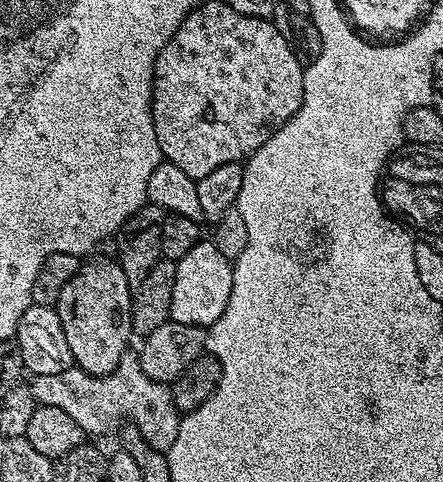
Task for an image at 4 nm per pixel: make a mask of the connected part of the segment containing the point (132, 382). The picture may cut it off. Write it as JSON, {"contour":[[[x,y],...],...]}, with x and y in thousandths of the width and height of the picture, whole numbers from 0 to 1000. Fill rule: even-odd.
{"contour":[[[280,739],[260,768],[221,780],[194,776],[176,763],[129,772],[120,780],[81,776],[68,805],[86,840],[138,846],[138,855],[165,863],[190,902],[233,900],[242,892],[242,876],[275,878],[284,871],[314,890],[336,923],[357,934],[375,938],[391,913],[400,913],[409,855],[395,842],[384,799],[327,780],[314,761],[312,741]]]}

